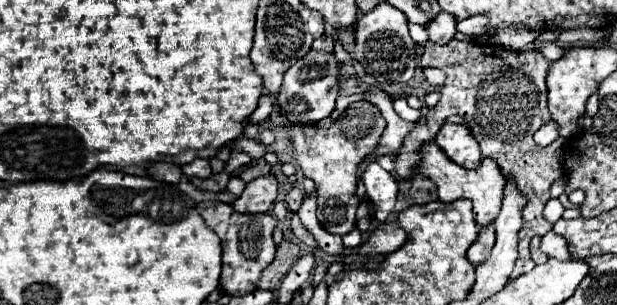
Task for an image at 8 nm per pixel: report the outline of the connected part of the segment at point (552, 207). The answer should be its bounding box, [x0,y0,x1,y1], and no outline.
[544,198,564,224]

